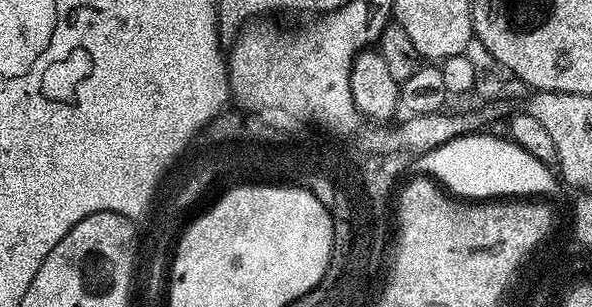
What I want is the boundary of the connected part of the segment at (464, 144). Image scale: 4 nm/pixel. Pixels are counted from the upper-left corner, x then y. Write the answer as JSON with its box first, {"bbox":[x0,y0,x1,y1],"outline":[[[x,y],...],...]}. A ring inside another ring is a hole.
{"bbox":[411,133,563,201],"outline":[[[476,133],[463,135],[422,152],[411,169],[414,174],[432,177],[453,195],[483,201],[502,197],[553,197],[563,189],[558,174],[548,165],[510,139]]]}

